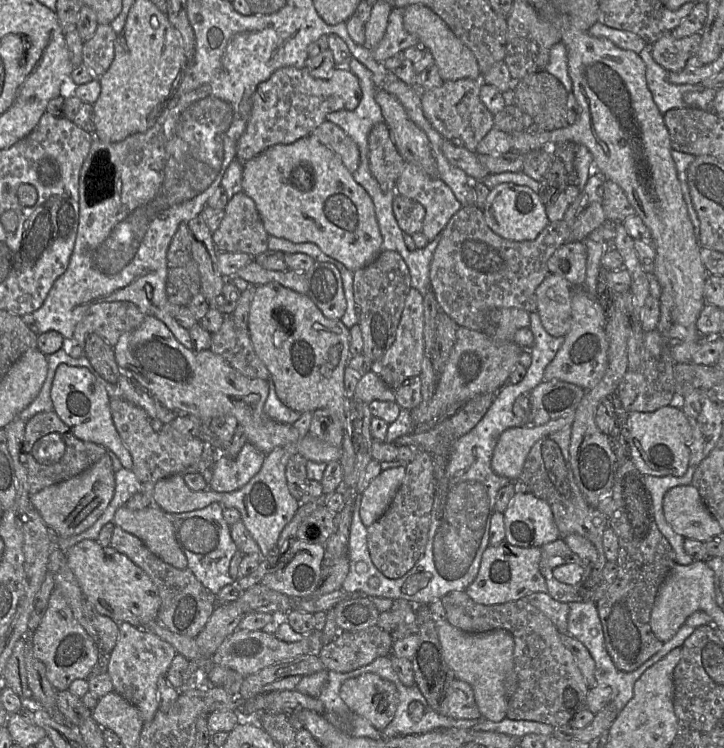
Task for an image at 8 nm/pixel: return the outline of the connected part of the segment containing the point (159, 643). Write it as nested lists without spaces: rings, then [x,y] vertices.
[[[119,623],[119,636],[109,654],[108,674],[114,691],[132,703],[140,711],[144,724],[153,720],[159,710],[157,681],[166,676],[170,664],[177,654],[176,649],[149,630],[128,623]]]

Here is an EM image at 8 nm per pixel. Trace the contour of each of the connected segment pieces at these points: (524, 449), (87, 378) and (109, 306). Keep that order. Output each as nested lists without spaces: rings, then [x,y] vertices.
[[[575,411],[550,419],[543,425],[526,425],[505,430],[494,448],[491,467],[500,476],[517,480],[524,469],[526,458],[533,445],[546,435],[571,426]]]
[[[60,364],[54,376],[51,399],[53,411],[71,428],[78,439],[105,447],[117,456],[123,468],[132,469],[131,454],[113,422],[110,408],[111,397],[88,368]]]
[[[102,302],[91,306],[75,327],[73,342],[84,345],[89,334],[95,333],[115,346],[120,336],[138,328],[145,314],[132,302]]]

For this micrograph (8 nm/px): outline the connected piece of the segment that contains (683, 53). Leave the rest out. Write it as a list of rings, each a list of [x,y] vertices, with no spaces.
[[[672,32],[664,34],[649,46],[656,63],[670,72],[681,71],[690,57],[697,54],[701,43],[701,33],[684,38],[676,38]]]

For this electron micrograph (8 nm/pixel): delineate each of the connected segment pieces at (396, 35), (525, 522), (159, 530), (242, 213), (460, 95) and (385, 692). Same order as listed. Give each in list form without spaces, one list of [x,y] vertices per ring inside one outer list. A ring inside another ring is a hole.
[[[393,7],[388,18],[385,34],[371,52],[373,58],[380,63],[399,52],[420,46],[417,37],[407,32],[403,25],[403,14],[405,8]]]
[[[516,493],[503,514],[505,541],[512,545],[540,548],[560,538],[551,507],[532,493]]]
[[[123,505],[116,510],[113,523],[139,538],[164,562],[177,569],[187,568],[187,558],[177,544],[173,525],[159,507],[131,510]]]
[[[239,192],[229,199],[225,216],[218,229],[212,233],[212,239],[219,252],[246,253],[255,258],[268,250],[269,234],[254,201],[244,192]]]
[[[459,79],[446,81],[441,87],[420,91],[424,116],[431,126],[457,147],[475,152],[477,144],[494,127],[492,115],[480,100],[480,80]]]
[[[375,673],[345,680],[339,691],[344,703],[380,732],[393,720],[399,696],[396,686]]]

